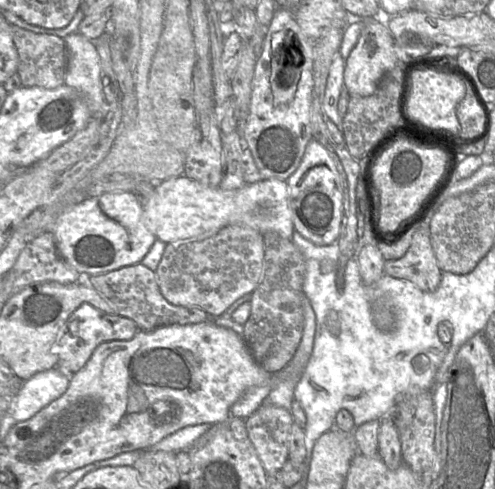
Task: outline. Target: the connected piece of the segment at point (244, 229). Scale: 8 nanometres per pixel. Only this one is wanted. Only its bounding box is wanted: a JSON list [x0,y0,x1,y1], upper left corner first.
[155,225,263,319]

